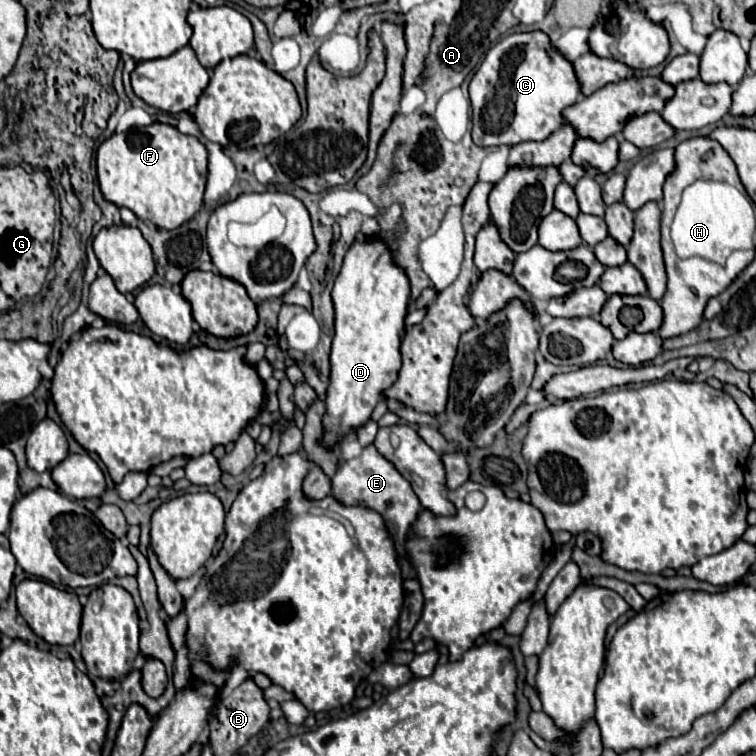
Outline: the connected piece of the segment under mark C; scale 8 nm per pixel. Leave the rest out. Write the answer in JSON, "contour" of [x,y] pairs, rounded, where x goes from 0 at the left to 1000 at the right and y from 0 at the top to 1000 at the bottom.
{"contour":[[[716,41],[676,44],[655,57],[620,110],[626,189],[634,194],[718,187],[745,165],[742,147],[769,123],[758,86],[729,62]]]}

